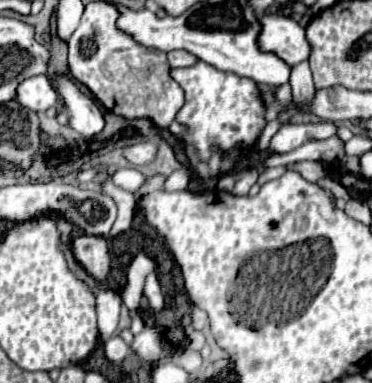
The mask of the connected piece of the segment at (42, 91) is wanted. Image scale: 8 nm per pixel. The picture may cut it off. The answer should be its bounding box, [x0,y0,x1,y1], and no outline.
[16,76,58,112]

